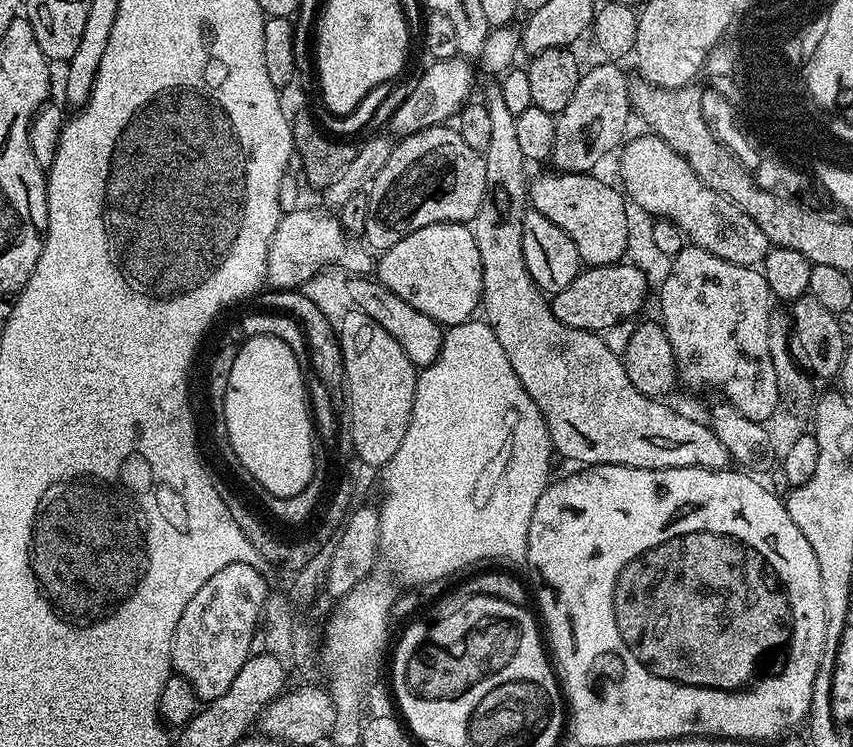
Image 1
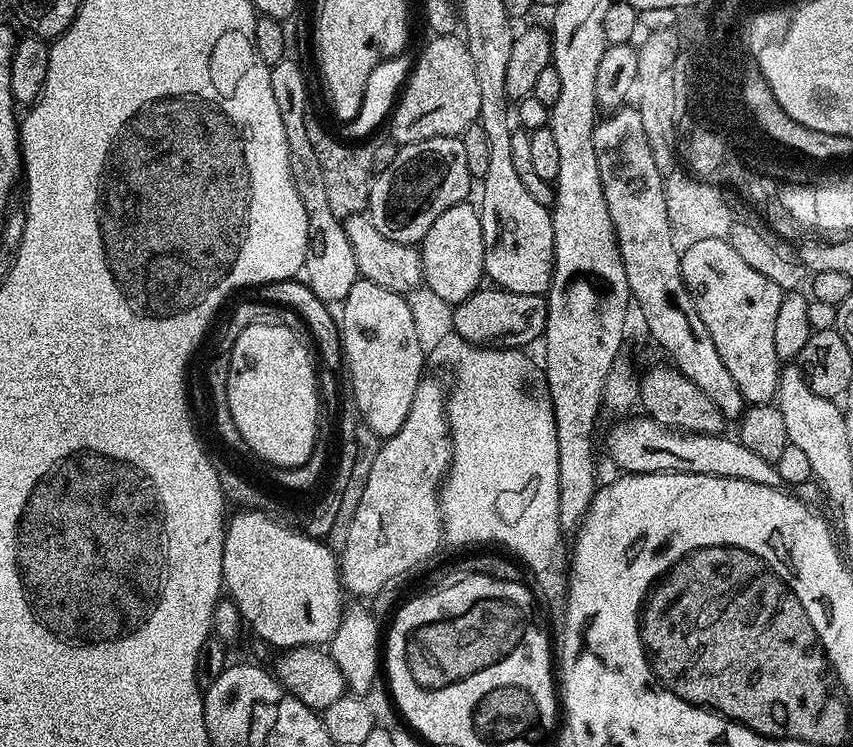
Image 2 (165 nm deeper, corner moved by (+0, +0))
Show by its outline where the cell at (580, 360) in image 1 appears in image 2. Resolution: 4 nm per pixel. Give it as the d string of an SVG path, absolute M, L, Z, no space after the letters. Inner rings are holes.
M632 418L621 419L624 421L614 425L608 436L608 456L625 473L689 472L745 480L771 488L780 484L775 464L754 454L754 450L747 448L739 438L731 440L728 434L710 436L705 432L678 432L675 428L663 428L656 420L628 419Z

